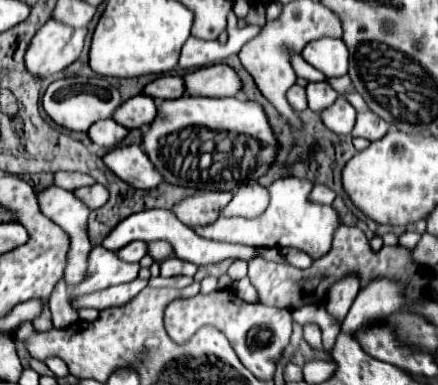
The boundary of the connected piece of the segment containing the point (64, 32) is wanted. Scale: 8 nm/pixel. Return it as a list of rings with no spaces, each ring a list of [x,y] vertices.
[[[47,21],[31,39],[25,53],[25,67],[35,77],[47,77],[63,71],[81,55],[87,29],[71,29]]]

